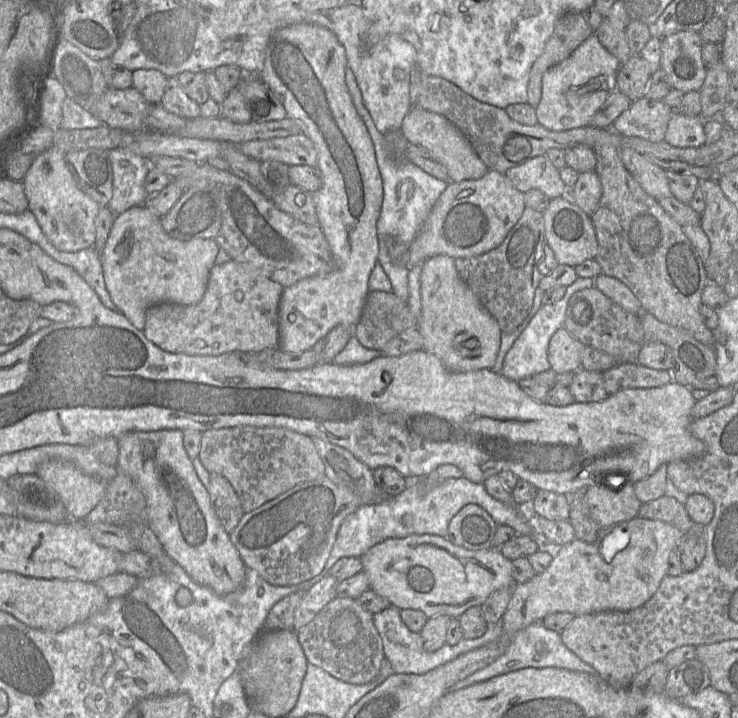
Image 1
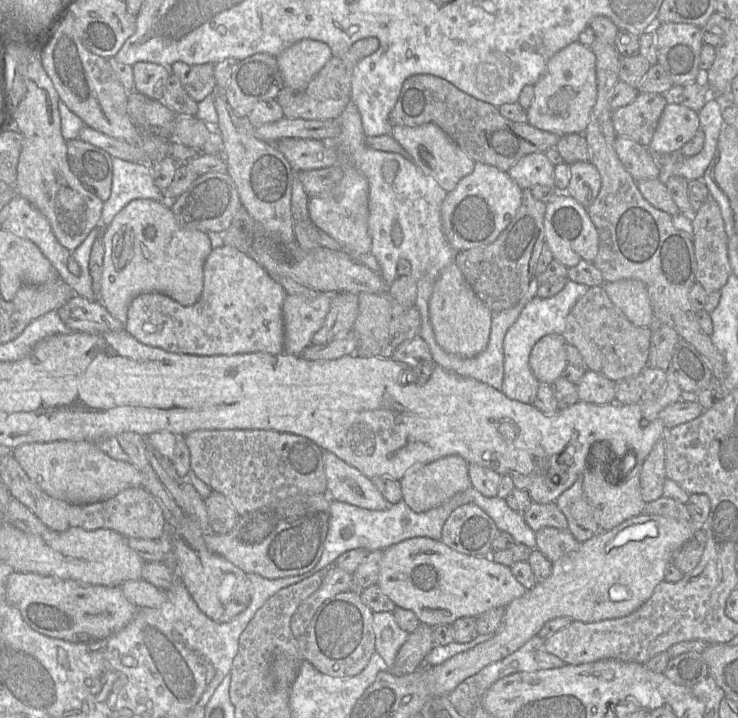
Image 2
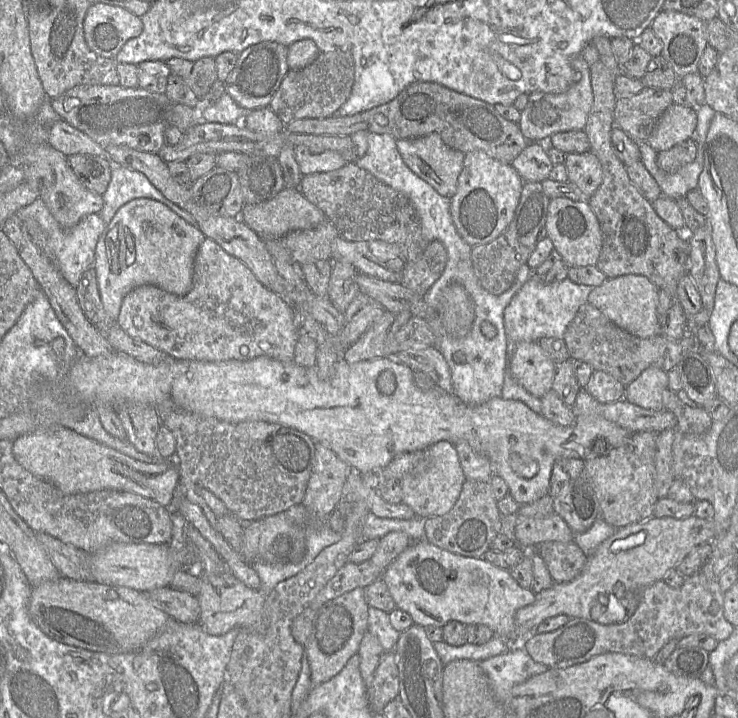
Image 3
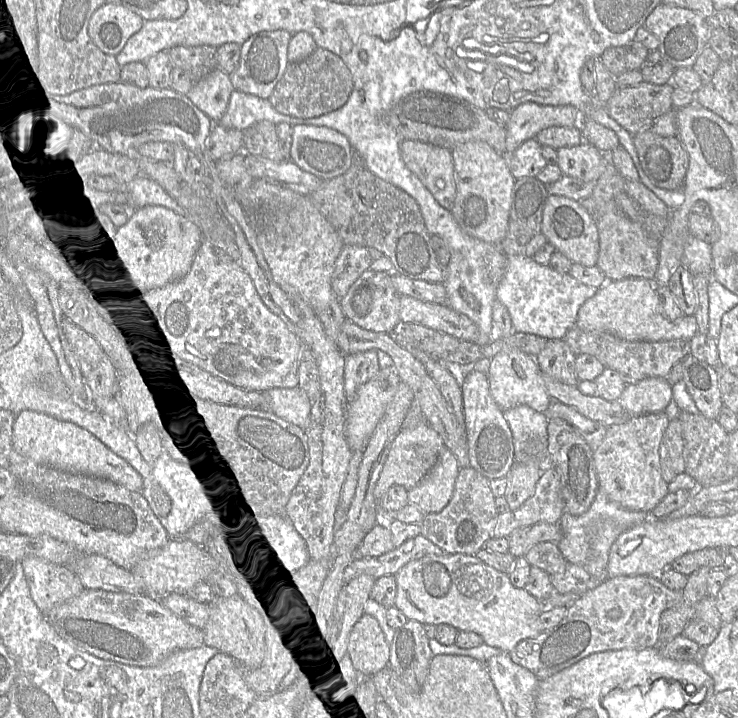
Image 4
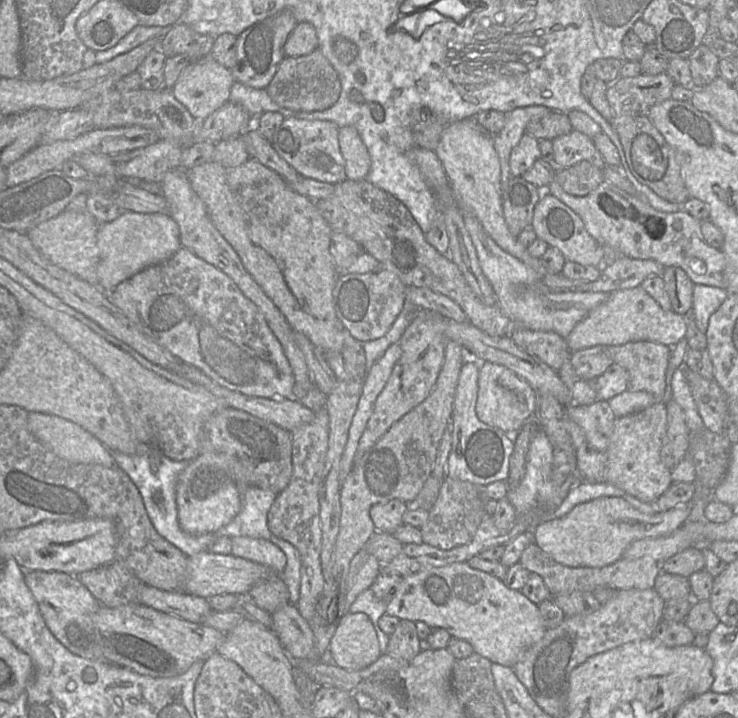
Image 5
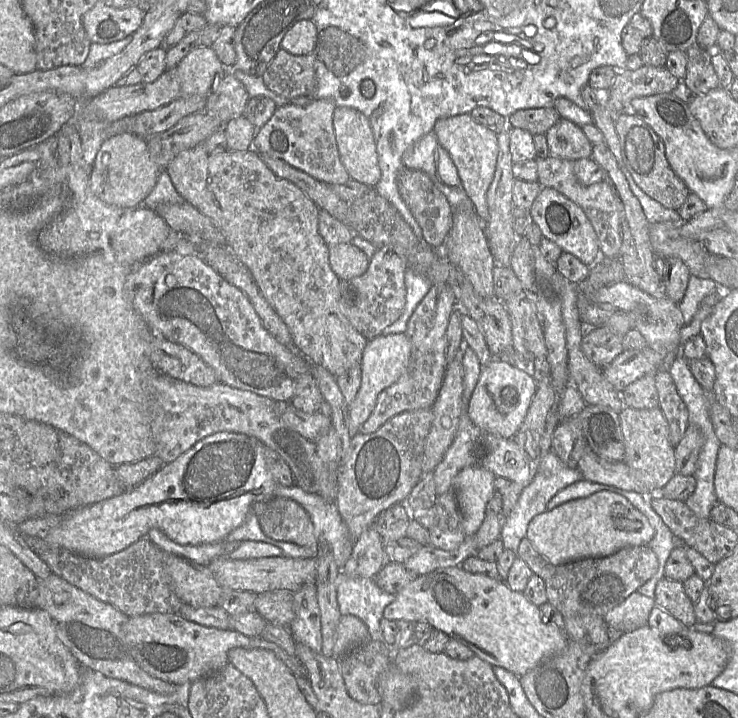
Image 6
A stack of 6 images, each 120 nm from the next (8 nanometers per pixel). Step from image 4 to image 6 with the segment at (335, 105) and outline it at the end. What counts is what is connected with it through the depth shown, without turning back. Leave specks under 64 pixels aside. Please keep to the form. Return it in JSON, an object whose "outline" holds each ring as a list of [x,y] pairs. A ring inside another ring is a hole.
{"outline":[[[280,48],[263,74],[266,87],[285,98],[311,94],[317,87],[316,53],[293,55]]]}

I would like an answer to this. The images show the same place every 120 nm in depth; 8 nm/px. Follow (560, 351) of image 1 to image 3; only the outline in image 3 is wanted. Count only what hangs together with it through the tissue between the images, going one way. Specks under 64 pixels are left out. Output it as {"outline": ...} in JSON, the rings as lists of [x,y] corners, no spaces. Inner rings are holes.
{"outline":[[[520,342],[509,356],[508,371],[527,392],[541,398],[552,390],[555,364],[537,342]]]}

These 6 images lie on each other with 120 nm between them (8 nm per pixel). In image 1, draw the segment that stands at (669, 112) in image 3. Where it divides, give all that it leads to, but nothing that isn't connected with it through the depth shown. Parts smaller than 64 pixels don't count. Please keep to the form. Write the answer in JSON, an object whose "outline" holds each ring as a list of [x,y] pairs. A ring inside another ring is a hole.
{"outline":[[[673,112],[664,141],[679,148],[696,148],[705,145],[704,122],[700,116]]]}

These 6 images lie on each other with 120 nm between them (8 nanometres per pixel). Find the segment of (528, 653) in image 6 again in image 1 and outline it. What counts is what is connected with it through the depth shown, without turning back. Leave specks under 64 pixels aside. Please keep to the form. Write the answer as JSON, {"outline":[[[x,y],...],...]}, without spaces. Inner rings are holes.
{"outline":[[[412,534],[404,538],[389,538],[373,547],[371,547],[365,554],[360,557],[362,561],[363,571],[369,579],[370,588],[380,596],[389,600],[391,605],[398,609],[413,609],[421,610],[428,618],[438,615],[449,616],[450,618],[459,618],[467,609],[473,606],[481,606],[486,599],[503,588],[512,588],[514,581],[512,578],[512,561],[505,558],[498,549],[490,548],[487,550],[469,550],[452,544],[446,537],[431,535],[431,534]]]}

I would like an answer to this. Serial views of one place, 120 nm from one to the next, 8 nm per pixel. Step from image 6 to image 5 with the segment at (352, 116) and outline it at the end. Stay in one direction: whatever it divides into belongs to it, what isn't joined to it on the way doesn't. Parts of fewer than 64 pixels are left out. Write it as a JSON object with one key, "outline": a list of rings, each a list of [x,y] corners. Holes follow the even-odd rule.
{"outline":[[[344,126],[338,132],[346,177],[351,180],[366,179],[371,168],[371,157],[358,131],[353,126]]]}

